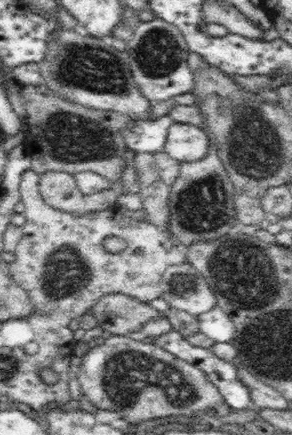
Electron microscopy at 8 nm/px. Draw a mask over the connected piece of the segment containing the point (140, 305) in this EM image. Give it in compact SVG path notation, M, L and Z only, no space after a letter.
M106 294L106 296L100 298L87 312L97 318L101 329L108 331L111 335L122 336L126 336L130 332L140 329L148 320L166 317L166 312L159 312L157 309L148 305L148 303L140 302L138 299L122 294Z

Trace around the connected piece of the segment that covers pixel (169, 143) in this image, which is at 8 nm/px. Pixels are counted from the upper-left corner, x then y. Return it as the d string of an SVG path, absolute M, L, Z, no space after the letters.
M175 123L170 126L165 146L166 152L175 162L194 162L208 156L210 138L206 131L190 124Z

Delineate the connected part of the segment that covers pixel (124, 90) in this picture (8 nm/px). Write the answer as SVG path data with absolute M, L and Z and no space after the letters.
M66 27L54 31L46 41L45 57L38 66L42 84L53 95L90 109L118 112L131 120L158 120L150 115L152 103L138 91L124 52L101 38L80 35Z

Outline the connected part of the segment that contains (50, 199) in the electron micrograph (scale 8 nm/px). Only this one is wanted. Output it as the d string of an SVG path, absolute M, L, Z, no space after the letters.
M46 171L41 174L39 190L52 208L69 212L74 217L116 207L119 192L113 187L94 194L84 194L76 187L76 175L58 171Z

